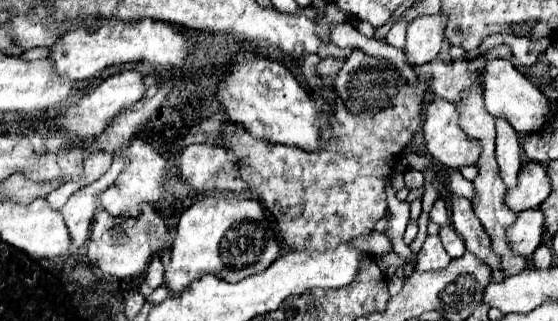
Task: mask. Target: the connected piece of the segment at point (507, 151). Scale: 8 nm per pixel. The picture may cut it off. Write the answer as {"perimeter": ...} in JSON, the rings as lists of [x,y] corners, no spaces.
{"perimeter":[[[502,118],[496,120],[496,160],[500,168],[500,178],[506,186],[506,190],[512,190],[516,186],[516,174],[520,170],[522,152],[520,152],[520,140],[518,132]]]}

